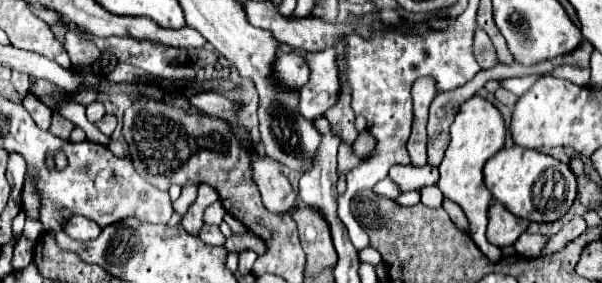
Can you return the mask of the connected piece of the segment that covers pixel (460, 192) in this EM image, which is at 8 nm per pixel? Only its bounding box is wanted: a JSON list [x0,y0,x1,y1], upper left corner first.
[437,94,507,262]

